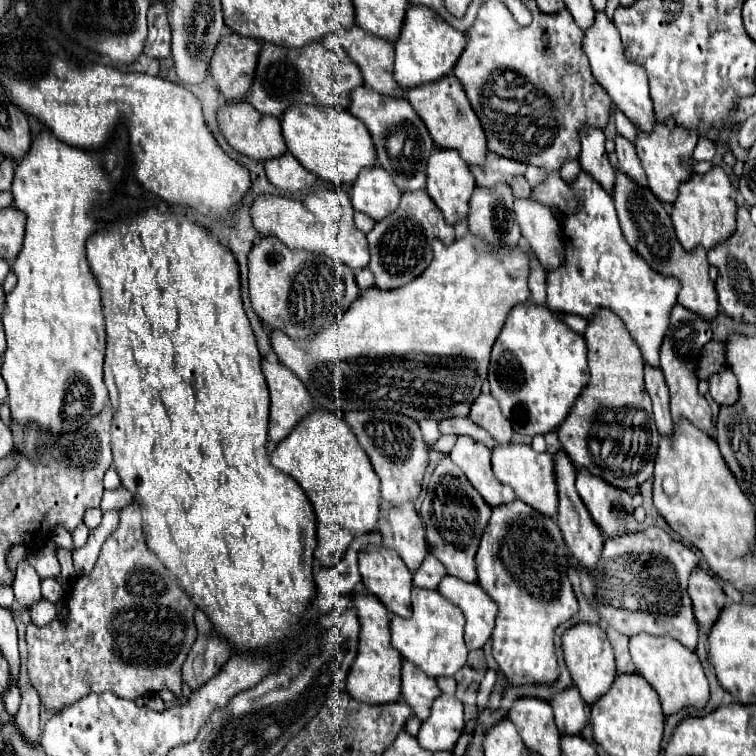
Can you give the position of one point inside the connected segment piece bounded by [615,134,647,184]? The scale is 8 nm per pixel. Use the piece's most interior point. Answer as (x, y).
(630, 164)

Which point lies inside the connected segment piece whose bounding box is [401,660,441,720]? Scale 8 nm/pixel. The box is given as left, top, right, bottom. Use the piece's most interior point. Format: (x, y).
(417, 689)

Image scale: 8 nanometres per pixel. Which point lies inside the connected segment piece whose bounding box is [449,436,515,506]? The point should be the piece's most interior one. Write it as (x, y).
(474, 458)

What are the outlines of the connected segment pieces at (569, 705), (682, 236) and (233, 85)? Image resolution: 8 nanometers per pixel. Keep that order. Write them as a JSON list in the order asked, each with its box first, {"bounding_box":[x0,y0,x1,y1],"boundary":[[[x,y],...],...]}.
[{"bounding_box":[549,686,589,734],"boundary":[[[575,686],[557,692],[549,704],[553,706],[555,724],[561,734],[579,734],[585,728],[589,710]]]},{"bounding_box":[671,166,737,250],"boundary":[[[719,166],[711,168],[703,176],[693,174],[687,182],[683,182],[679,186],[679,194],[671,210],[671,220],[679,242],[687,250],[693,250],[695,246],[703,246],[709,250],[713,248],[713,244],[717,244],[717,240],[725,240],[725,236],[733,232],[733,224],[735,224],[735,212],[737,212],[735,194],[737,194],[735,186],[731,184],[725,170]]]},{"bounding_box":[211,34,261,100],"boundary":[[[229,34],[223,36],[211,56],[211,76],[215,80],[215,84],[219,86],[221,94],[227,100],[243,100],[245,92],[249,90],[249,80],[253,80],[253,64],[257,64],[257,52],[261,50],[261,44],[255,38],[247,38],[247,36],[239,36],[239,34]]]}]

